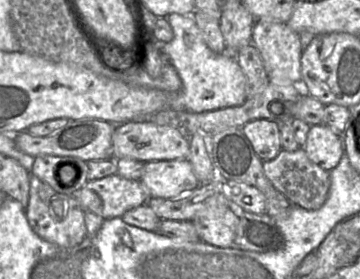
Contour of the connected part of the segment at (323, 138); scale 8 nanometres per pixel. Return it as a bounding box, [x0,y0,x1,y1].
[303,124,344,171]

